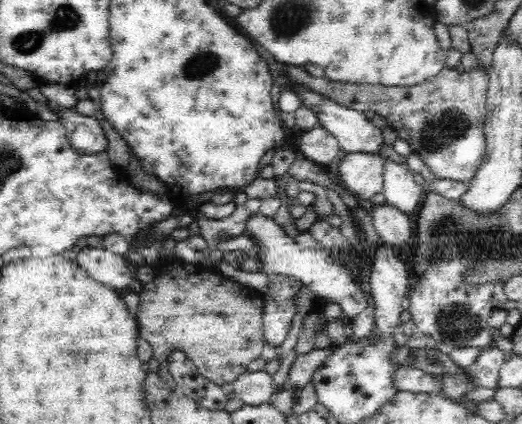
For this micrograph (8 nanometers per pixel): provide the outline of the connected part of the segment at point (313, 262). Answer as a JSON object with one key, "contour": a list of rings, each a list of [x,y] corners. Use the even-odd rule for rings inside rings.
{"contour":[[[259,212],[250,217],[246,225],[246,235],[255,242],[262,243],[262,272],[266,275],[284,275],[300,281],[308,286],[315,296],[328,298],[330,302],[340,304],[344,316],[351,320],[366,308],[368,297],[356,285],[353,271],[335,264],[328,252],[300,246],[280,229],[272,217],[263,216]]]}

